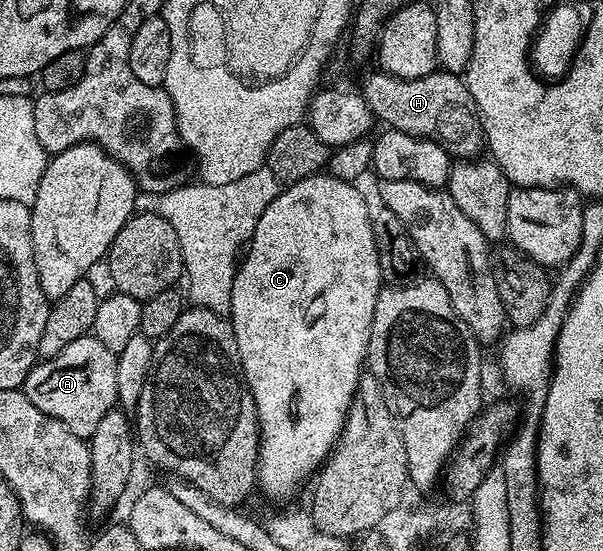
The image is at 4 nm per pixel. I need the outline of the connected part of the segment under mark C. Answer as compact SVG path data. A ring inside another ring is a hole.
M318 173L315 175L309 175L303 181L298 183L288 184L284 189L280 191L275 197L275 201L271 201L271 205L267 205L267 209L263 209L263 217L259 217L259 225L255 225L255 233L250 237L247 246L243 251L243 258L240 260L237 268L237 275L233 279L233 288L231 289L231 305L229 306L228 314L231 316L231 322L233 324L233 332L235 333L235 341L237 342L237 348L239 349L239 357L241 362L239 364L241 374L243 376L243 382L251 393L254 405L257 406L257 422L259 424L259 450L257 452L257 483L259 487L266 491L273 499L289 499L297 491L297 486L308 477L312 476L314 472L318 470L328 459L330 451L333 446L336 445L336 441L340 436L341 430L344 428L345 415L348 413L349 406L352 403L353 394L356 392L357 383L363 376L363 368L367 363L367 356L369 354L369 338L371 337L371 321L375 317L375 301L379 297L381 288L383 286L383 280L381 277L381 270L379 269L379 253L375 249L375 233L373 232L373 216L371 214L371 206L367 200L361 196L361 191L350 180L338 177L336 174L325 175L326 173Z

